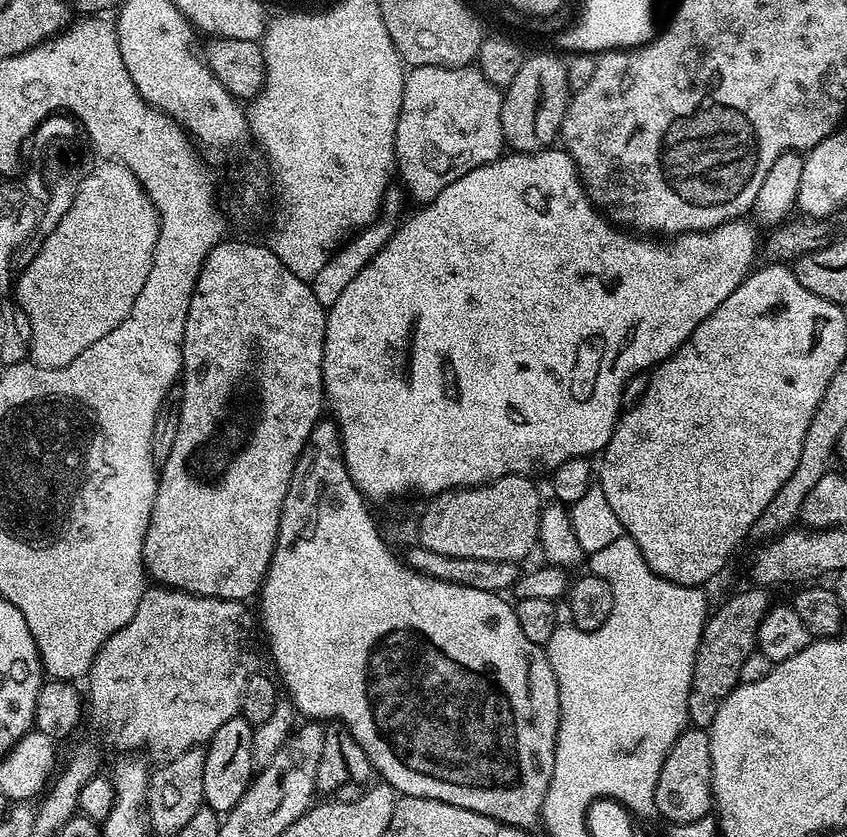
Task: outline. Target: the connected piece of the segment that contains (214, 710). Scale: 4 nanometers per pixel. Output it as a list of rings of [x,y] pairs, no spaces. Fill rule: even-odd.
[[[163,586],[149,587],[138,602],[138,610],[134,610],[134,618],[130,618],[130,622],[126,622],[126,626],[122,626],[122,630],[110,634],[110,638],[106,638],[106,642],[98,650],[86,677],[86,683],[88,683],[86,696],[90,701],[90,716],[92,712],[92,720],[96,723],[96,732],[100,735],[101,742],[106,747],[120,752],[116,754],[136,754],[139,753],[136,752],[139,748],[145,748],[149,756],[147,759],[149,761],[151,761],[150,759],[156,760],[155,762],[173,760],[178,758],[178,754],[186,754],[186,750],[207,745],[214,730],[218,730],[218,726],[222,726],[222,722],[234,718],[239,713],[242,690],[246,686],[248,677],[254,672],[254,668],[252,668],[252,624],[254,628],[254,620],[253,617],[252,620],[248,617],[248,612],[244,608],[247,607],[239,600],[193,596],[190,592],[178,592],[175,588]]]

